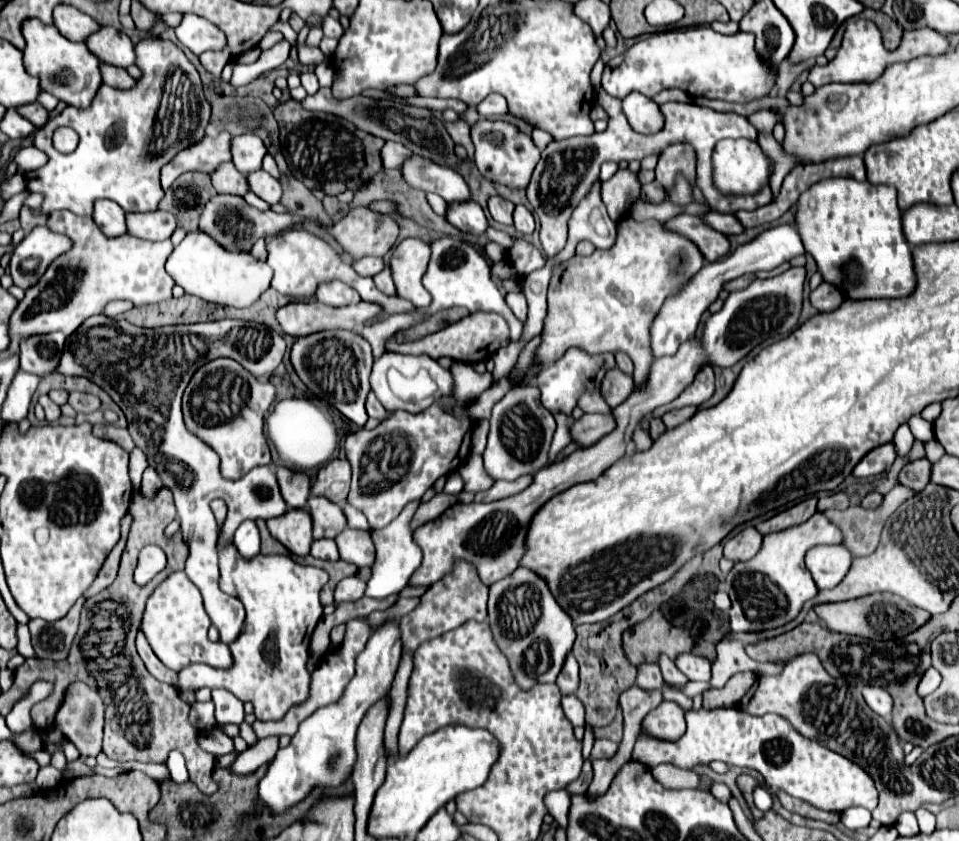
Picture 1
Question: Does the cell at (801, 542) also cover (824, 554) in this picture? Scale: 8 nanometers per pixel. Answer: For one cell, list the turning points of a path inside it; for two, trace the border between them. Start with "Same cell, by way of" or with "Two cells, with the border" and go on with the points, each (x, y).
Two cells, with the border (820, 590), (811, 572), (805, 565), (805, 555), (809, 552), (809, 549), (819, 545), (843, 544)

